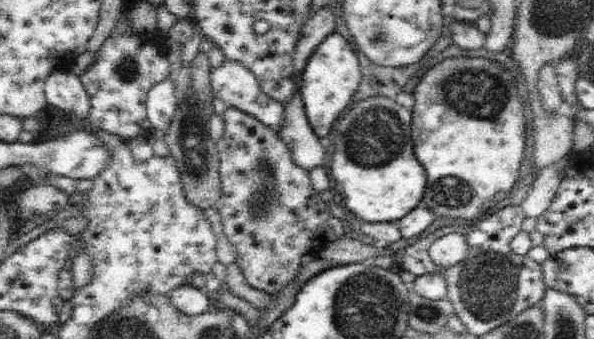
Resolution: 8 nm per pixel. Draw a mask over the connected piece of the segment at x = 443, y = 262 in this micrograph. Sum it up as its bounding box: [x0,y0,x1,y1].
[428,230,468,269]

